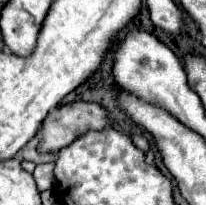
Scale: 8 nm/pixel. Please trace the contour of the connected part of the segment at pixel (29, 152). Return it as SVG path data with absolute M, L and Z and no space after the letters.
M36 139L30 141L24 149L22 149L22 155L26 161L34 161L34 163L46 163L46 161L56 161L56 153L48 153L48 155L40 155L36 151Z

